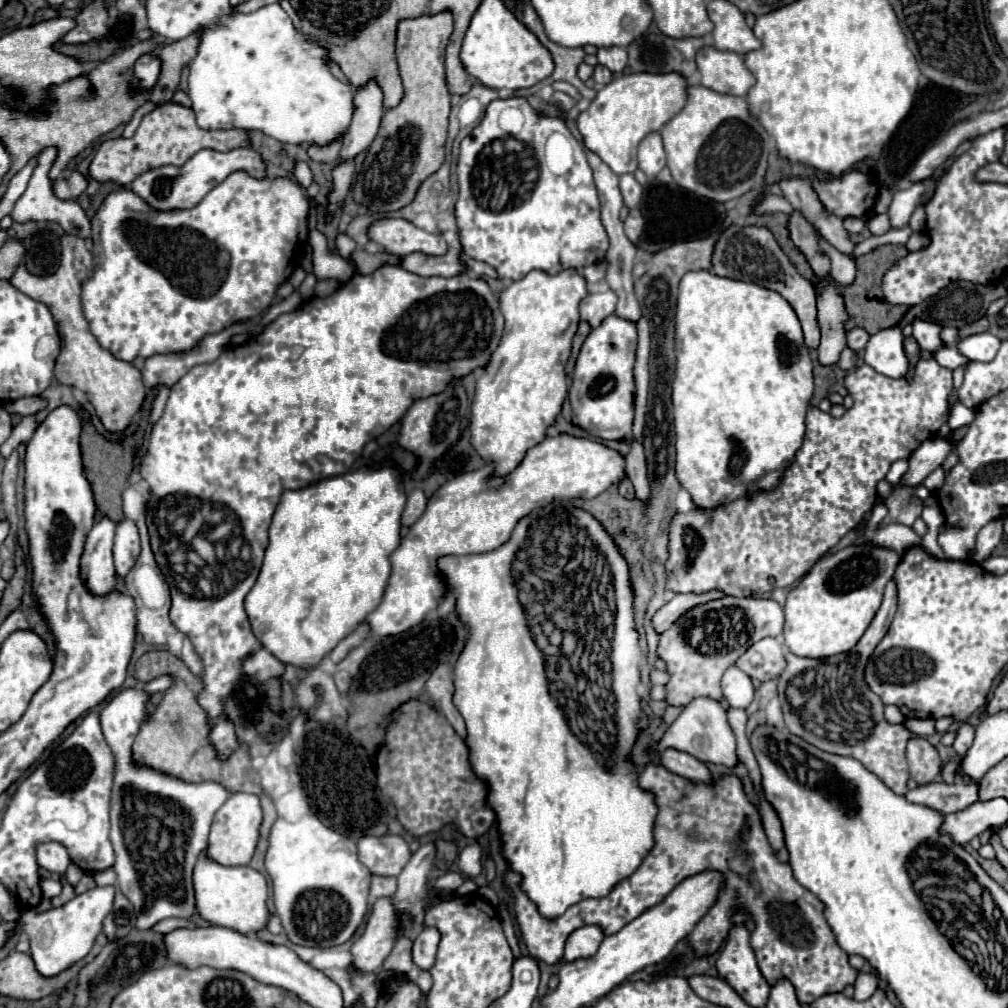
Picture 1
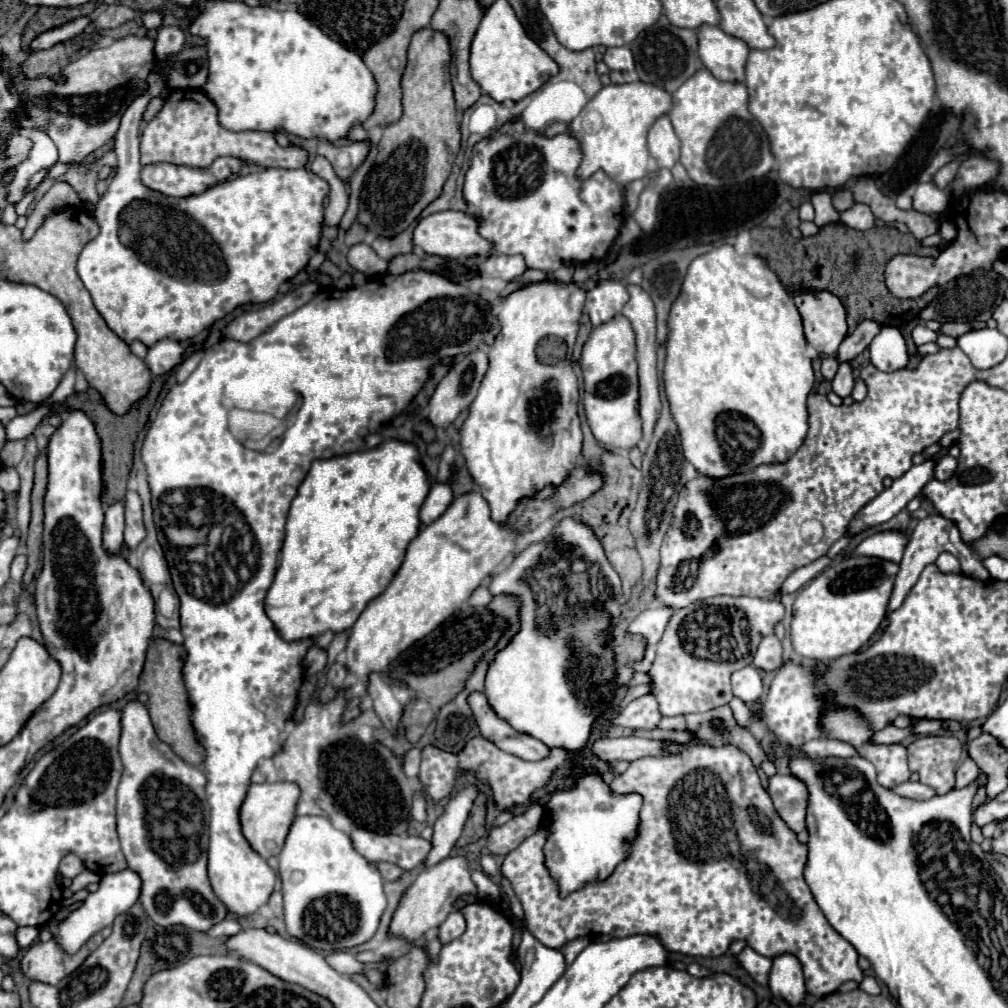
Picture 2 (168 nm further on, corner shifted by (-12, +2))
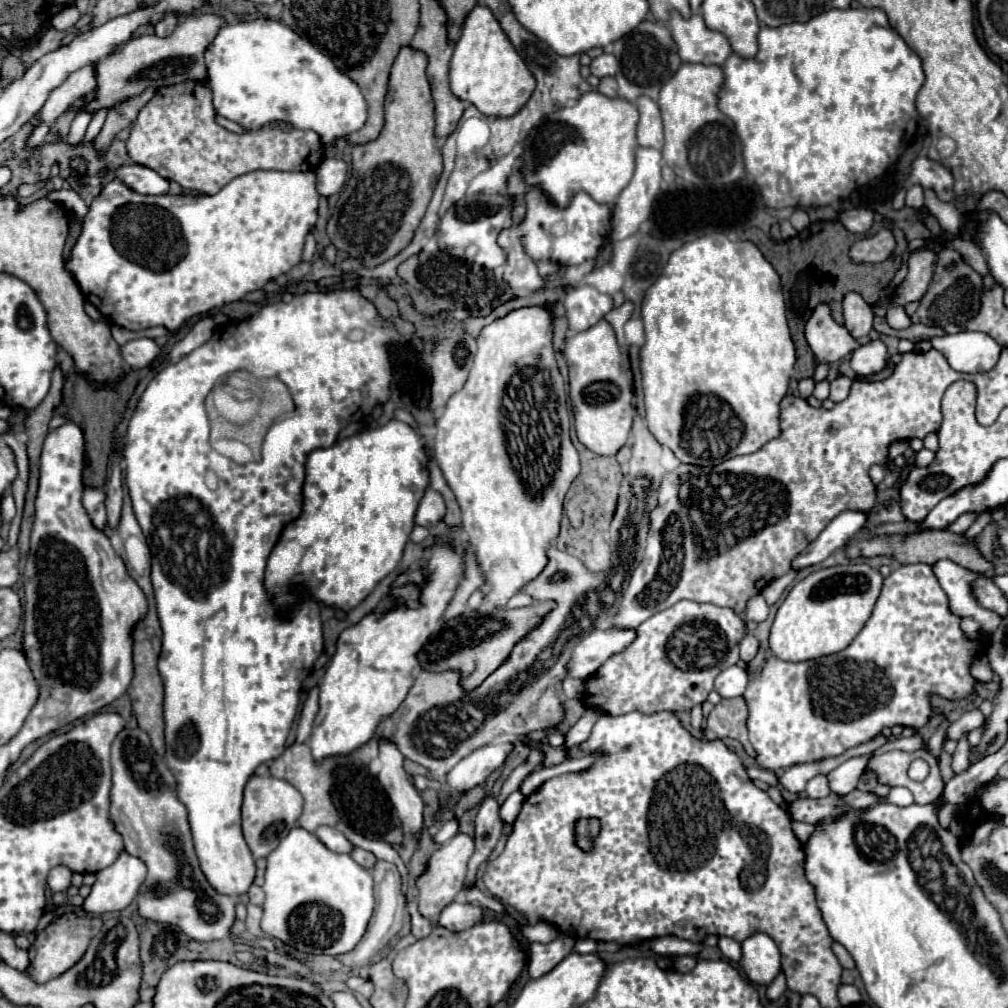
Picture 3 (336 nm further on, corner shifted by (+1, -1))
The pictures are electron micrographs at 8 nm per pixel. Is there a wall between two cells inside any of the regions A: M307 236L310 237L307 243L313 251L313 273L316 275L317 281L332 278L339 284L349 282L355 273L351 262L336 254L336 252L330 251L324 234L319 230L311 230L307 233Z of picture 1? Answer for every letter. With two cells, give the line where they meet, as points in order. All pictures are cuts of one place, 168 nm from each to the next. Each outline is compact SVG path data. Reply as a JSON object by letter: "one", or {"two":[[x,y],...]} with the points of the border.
{"A":"one"}

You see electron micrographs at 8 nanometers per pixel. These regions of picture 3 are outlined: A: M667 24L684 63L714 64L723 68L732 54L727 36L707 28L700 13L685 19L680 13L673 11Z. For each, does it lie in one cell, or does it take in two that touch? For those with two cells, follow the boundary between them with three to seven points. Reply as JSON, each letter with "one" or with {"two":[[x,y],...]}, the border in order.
{"A":"one"}

